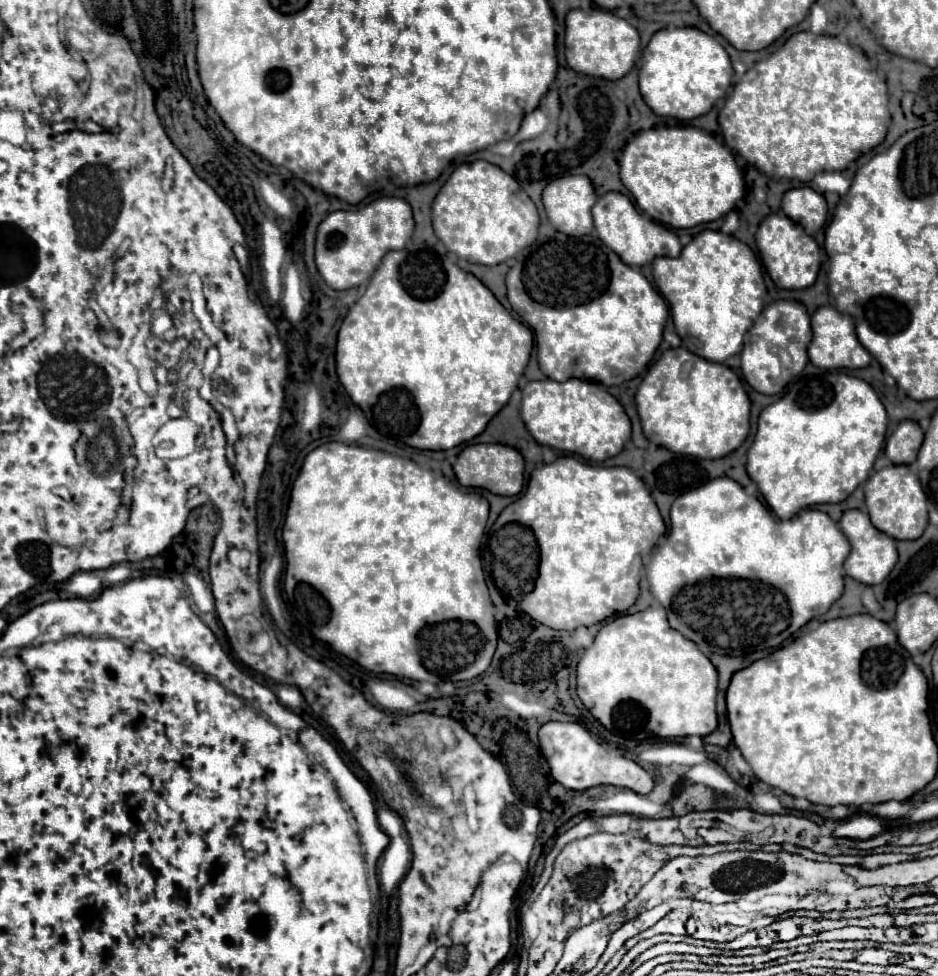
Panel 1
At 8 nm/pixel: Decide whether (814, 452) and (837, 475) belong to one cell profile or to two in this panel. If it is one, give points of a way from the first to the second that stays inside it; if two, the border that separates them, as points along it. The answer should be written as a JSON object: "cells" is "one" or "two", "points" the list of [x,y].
{"cells":"one","points":[[828,466]]}

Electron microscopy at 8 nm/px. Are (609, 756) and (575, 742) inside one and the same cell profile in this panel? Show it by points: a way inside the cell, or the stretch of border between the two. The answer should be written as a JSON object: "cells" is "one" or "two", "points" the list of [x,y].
{"cells":"one","points":[[591,747]]}

